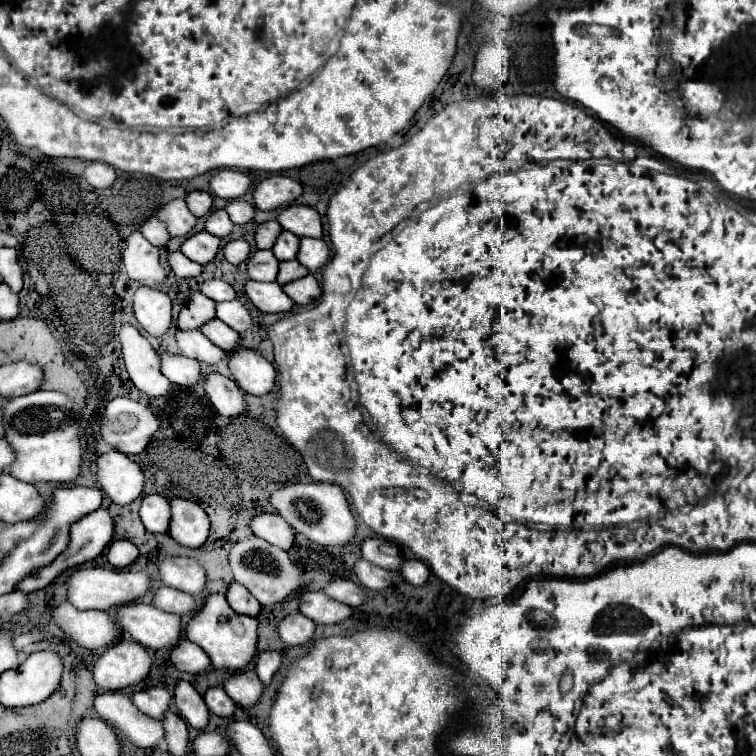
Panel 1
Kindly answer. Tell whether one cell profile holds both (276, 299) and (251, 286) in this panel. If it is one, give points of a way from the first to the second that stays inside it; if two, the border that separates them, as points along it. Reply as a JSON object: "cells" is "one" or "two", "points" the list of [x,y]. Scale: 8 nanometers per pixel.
{"cells":"one","points":[[256,297]]}

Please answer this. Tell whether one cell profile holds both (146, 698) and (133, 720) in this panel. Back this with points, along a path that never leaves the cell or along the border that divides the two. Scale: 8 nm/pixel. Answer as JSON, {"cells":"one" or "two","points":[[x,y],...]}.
{"cells":"two","points":[[130,696],[132,704],[135,704],[135,707],[139,709],[141,713],[144,713],[145,715],[152,717],[153,719],[161,720]]}

